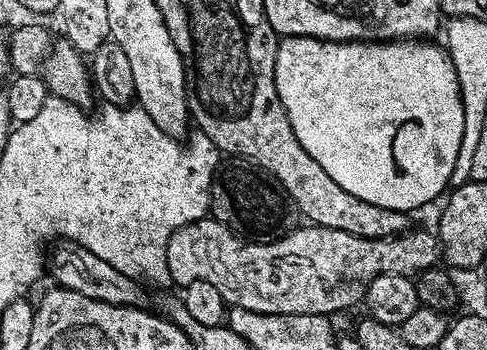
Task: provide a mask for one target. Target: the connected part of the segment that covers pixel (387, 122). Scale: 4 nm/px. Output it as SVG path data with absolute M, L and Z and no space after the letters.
M289 35L278 40L275 48L275 89L279 94L281 105L289 117L289 125L297 137L297 141L329 173L345 193L353 193L353 197L361 197L361 201L369 201L369 205L377 205L394 211L414 213L418 207L431 203L439 194L448 190L450 175L459 164L463 151L463 113L465 104L459 90L457 73L446 50L442 46L434 47L431 41L356 41L354 43L331 43L327 39L314 39L304 35Z

